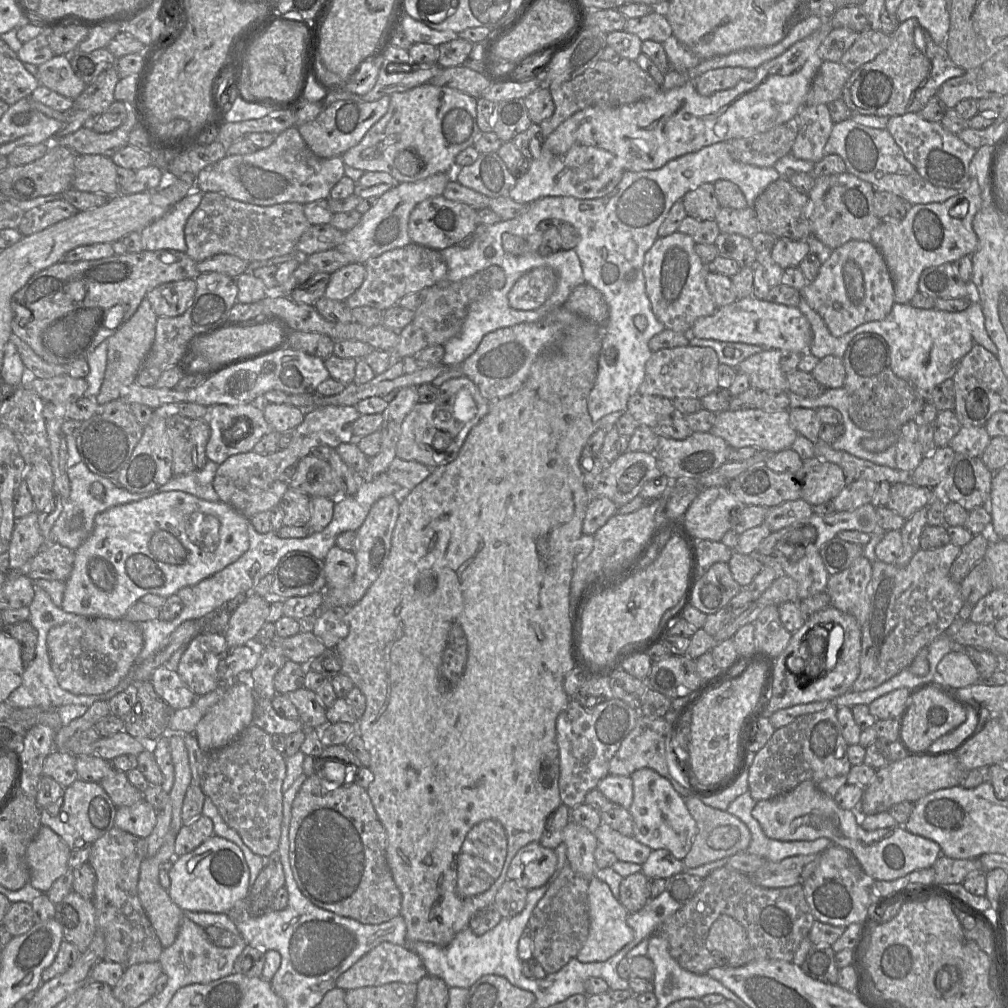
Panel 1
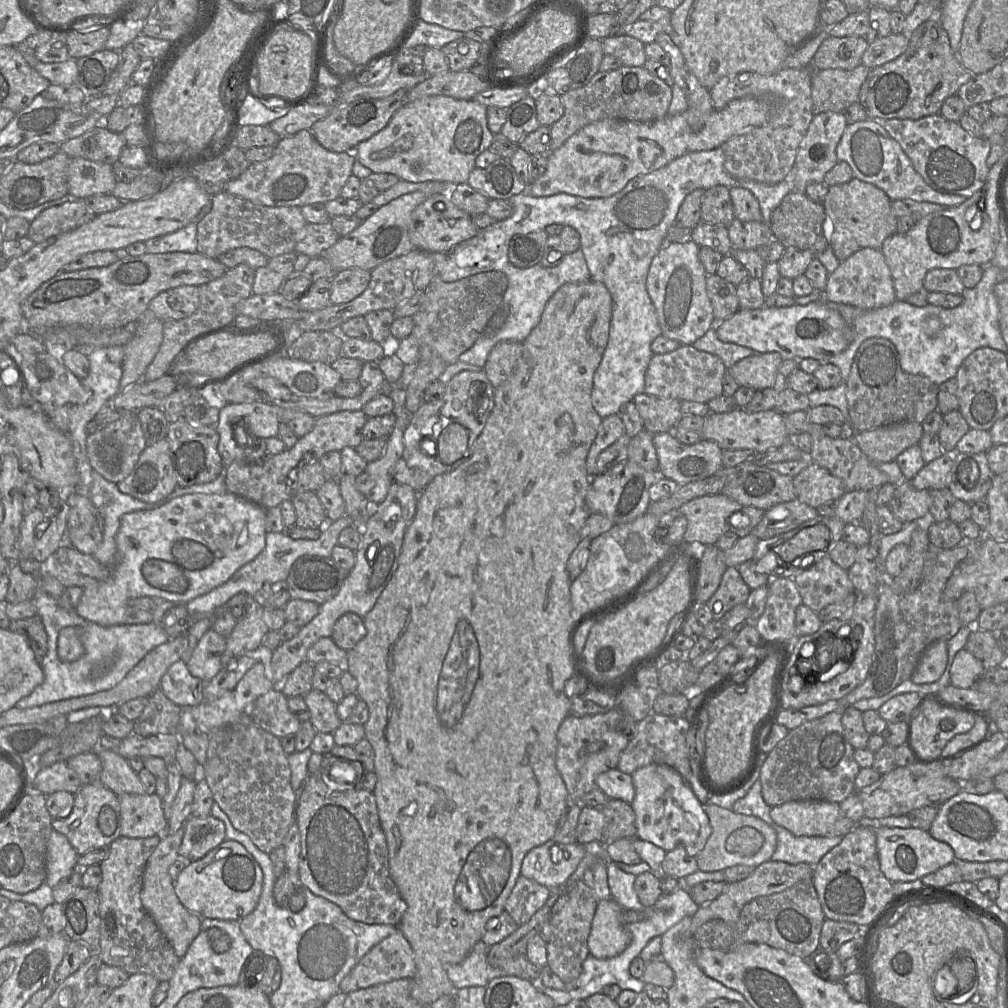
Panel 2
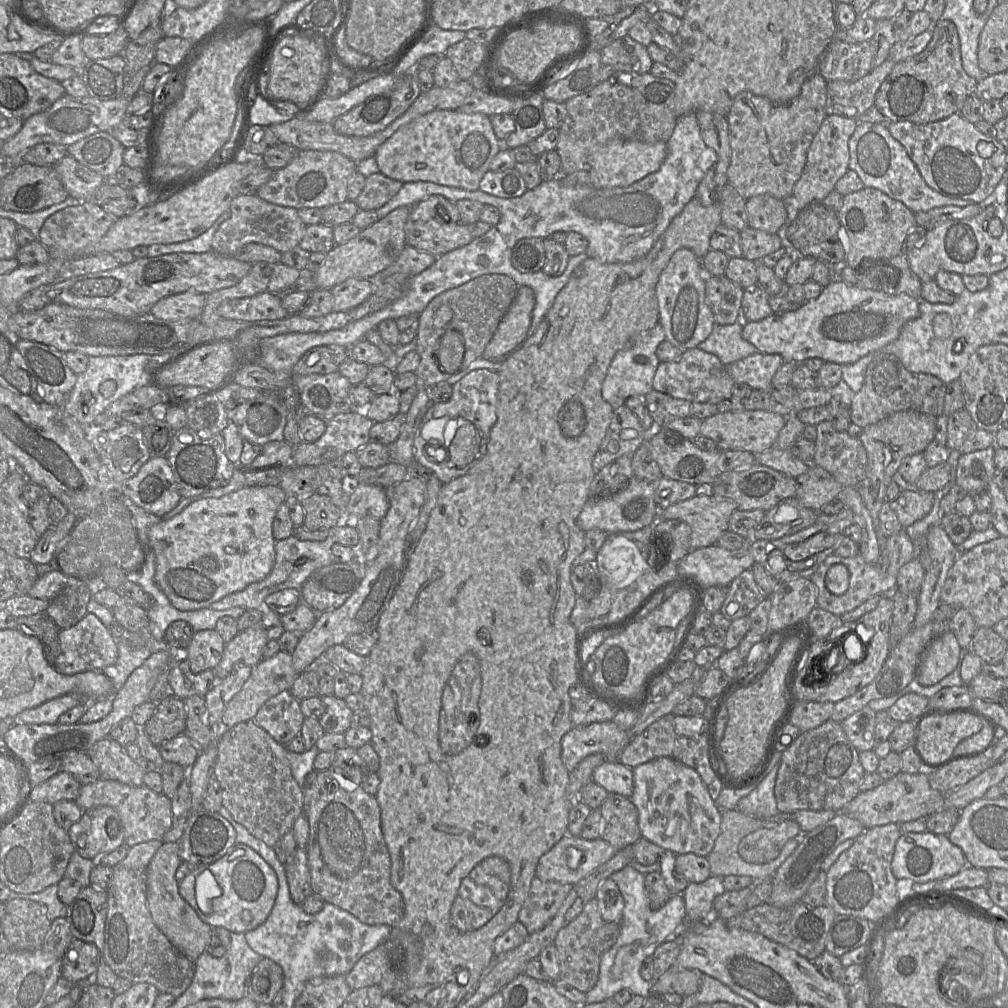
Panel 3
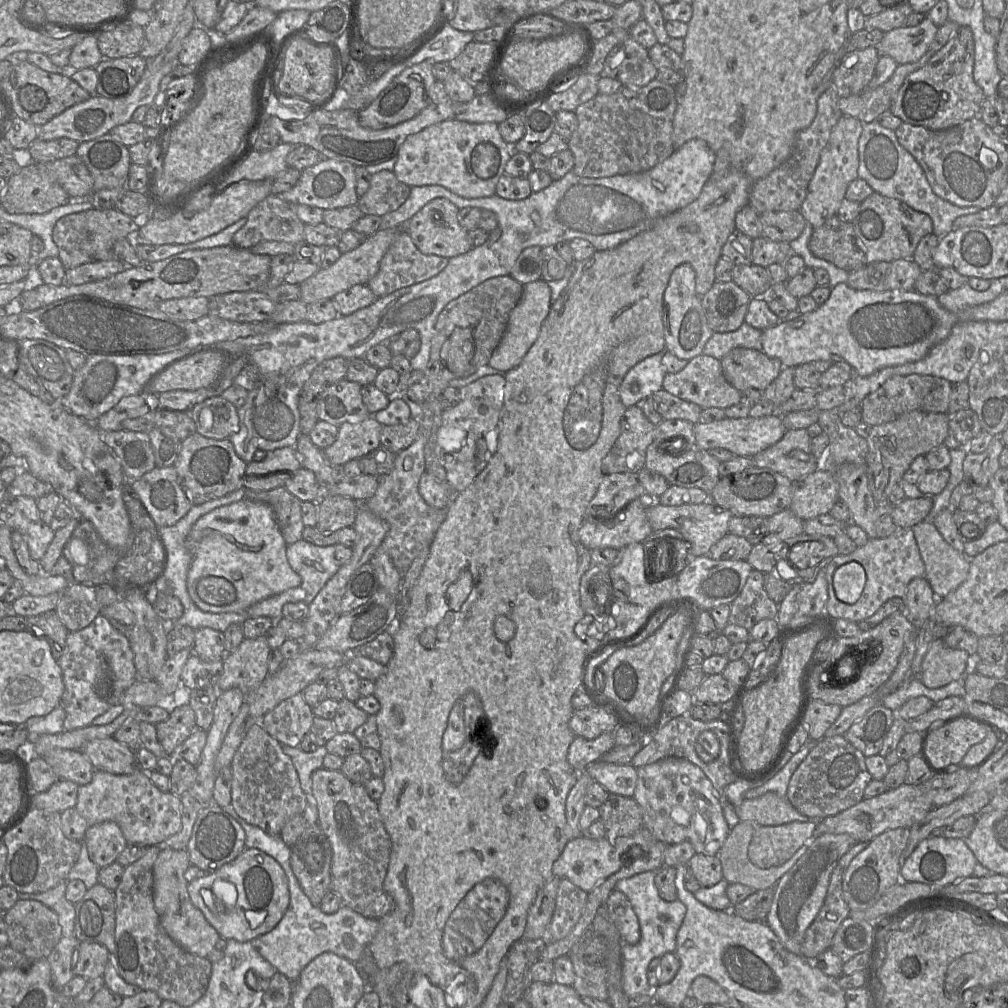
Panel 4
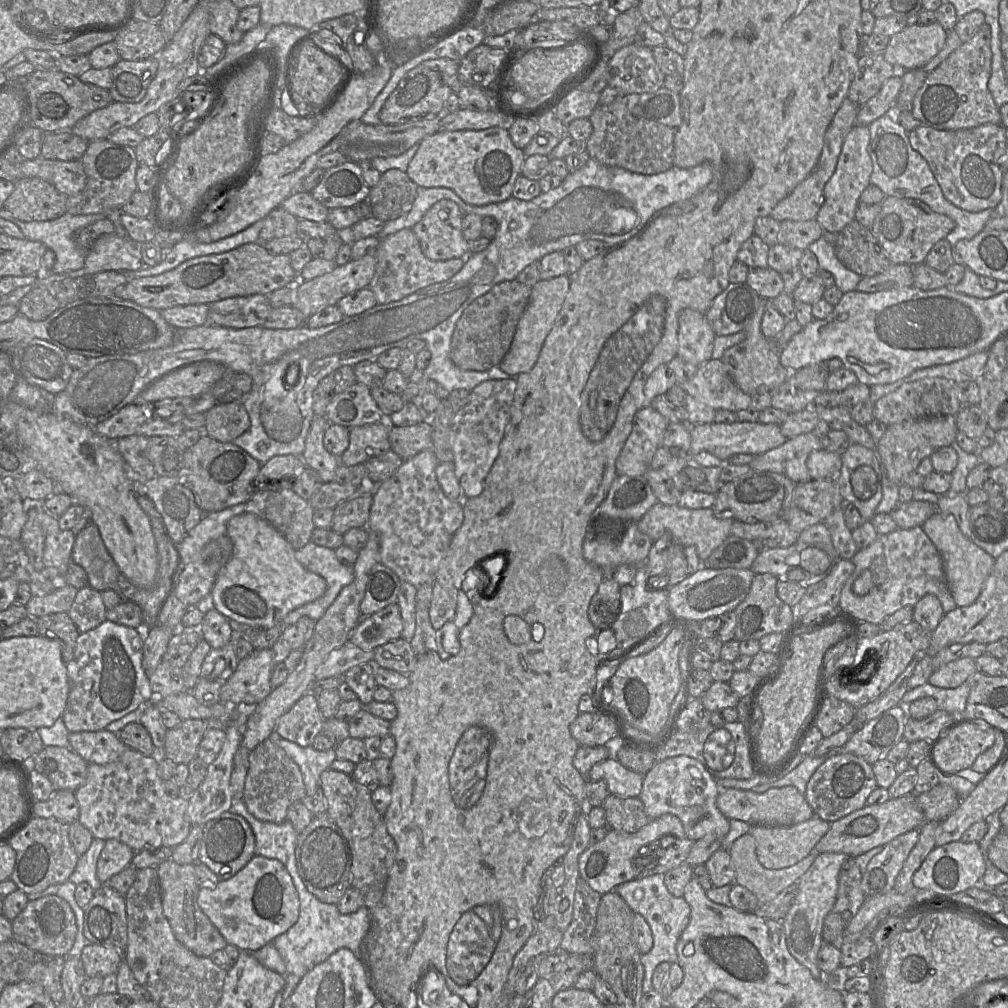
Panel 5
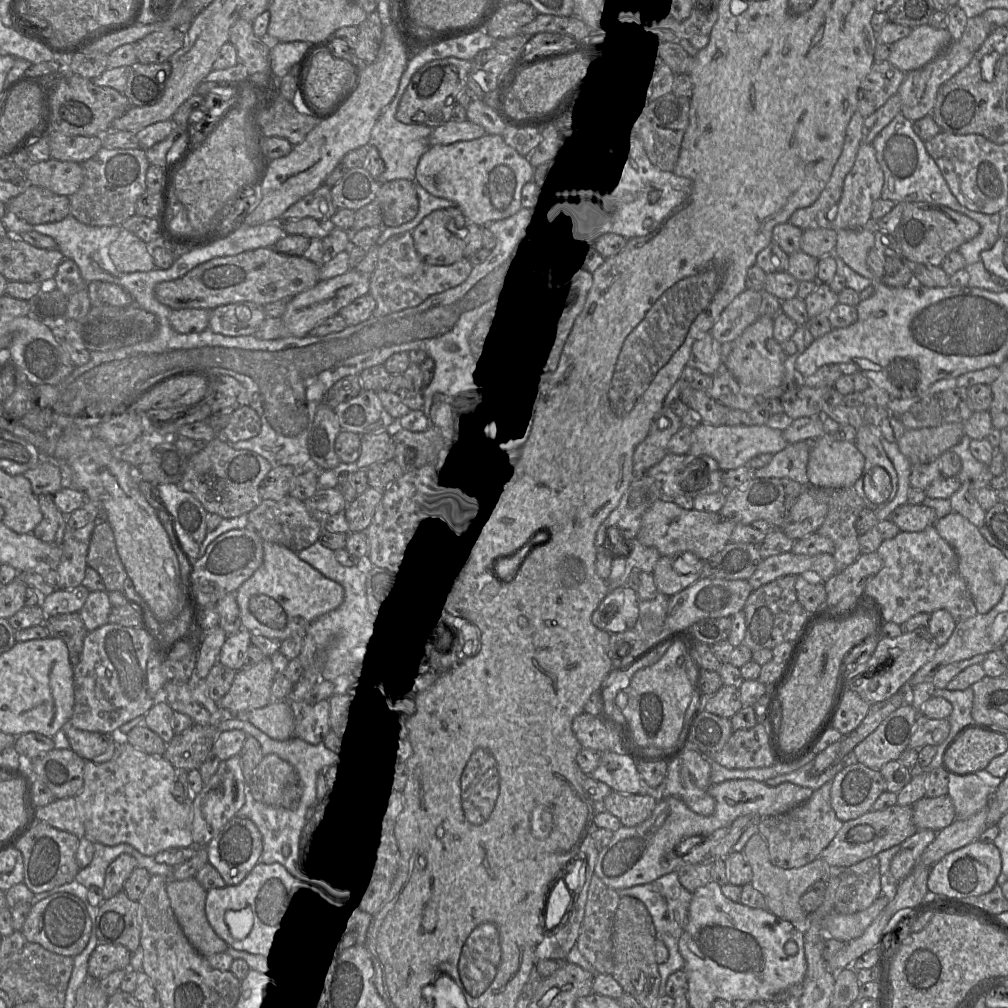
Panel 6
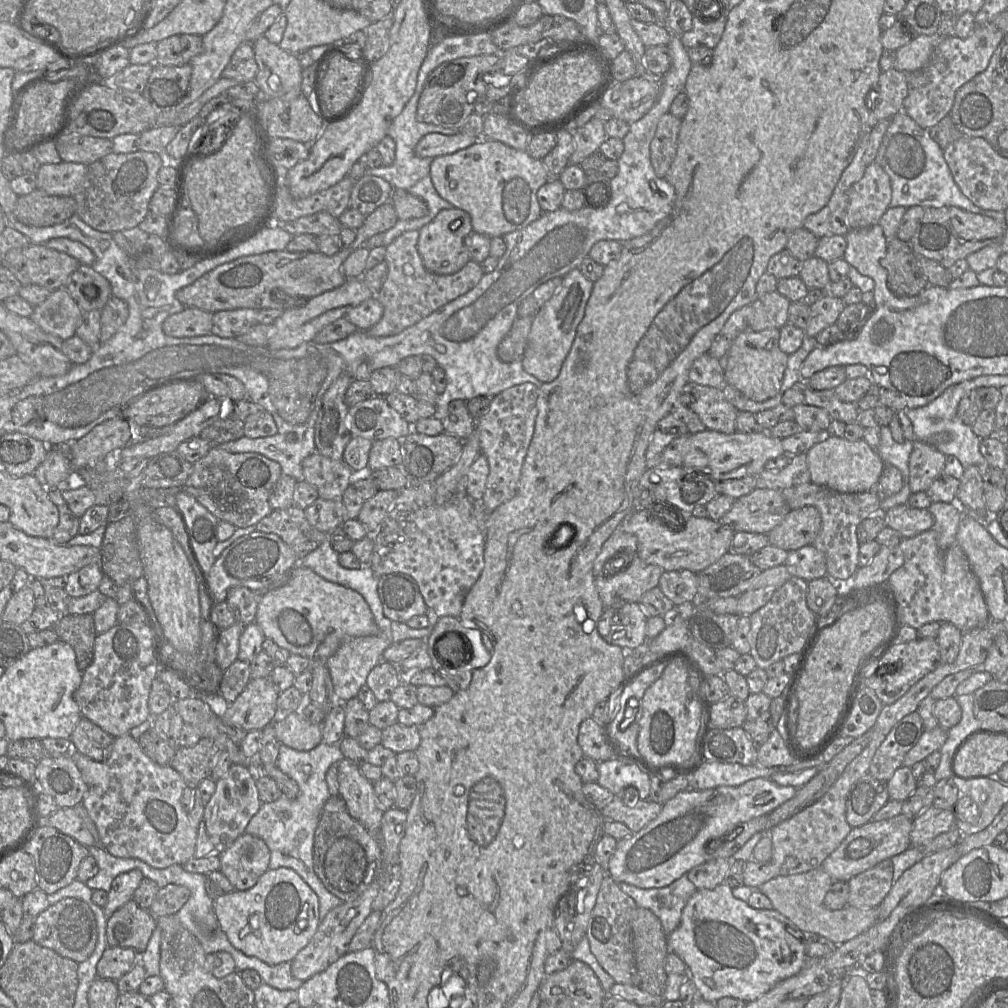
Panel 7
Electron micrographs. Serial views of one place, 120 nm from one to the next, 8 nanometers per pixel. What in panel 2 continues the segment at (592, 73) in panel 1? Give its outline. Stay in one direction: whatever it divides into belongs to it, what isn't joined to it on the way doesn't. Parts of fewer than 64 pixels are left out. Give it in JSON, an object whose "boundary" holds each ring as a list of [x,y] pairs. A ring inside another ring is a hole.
{"boundary":[[[621,66],[616,70],[598,71],[584,86],[560,95],[564,107],[563,116],[550,126],[550,152],[584,126],[604,120],[621,119],[637,122],[653,122],[668,114],[672,100],[672,87],[643,66]]]}

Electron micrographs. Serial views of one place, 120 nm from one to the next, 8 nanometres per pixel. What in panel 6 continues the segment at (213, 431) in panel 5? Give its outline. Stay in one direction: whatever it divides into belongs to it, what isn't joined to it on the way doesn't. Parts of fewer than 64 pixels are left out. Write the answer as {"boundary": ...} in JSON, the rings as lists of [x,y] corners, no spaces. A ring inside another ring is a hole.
{"boundary":[[[240,406],[231,412],[227,426],[218,433],[217,438],[233,443],[249,440],[257,436],[260,430],[261,420],[257,412],[251,407]]]}

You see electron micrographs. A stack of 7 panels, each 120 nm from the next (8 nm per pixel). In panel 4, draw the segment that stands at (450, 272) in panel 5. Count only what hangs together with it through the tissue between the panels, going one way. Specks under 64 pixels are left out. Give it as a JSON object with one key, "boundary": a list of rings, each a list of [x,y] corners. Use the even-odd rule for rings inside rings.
{"boundary":[[[400,229],[400,233],[382,258],[376,275],[367,285],[376,298],[383,297],[398,289],[423,282],[436,276],[447,266],[448,261],[449,258],[446,257],[423,254],[415,246],[410,235],[404,229]]]}

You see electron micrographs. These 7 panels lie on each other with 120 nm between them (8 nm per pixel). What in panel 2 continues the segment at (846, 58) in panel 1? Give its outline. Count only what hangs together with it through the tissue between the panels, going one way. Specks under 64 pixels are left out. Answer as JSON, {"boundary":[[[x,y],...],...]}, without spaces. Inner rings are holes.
{"boundary":[[[903,32],[871,40],[862,56],[861,65],[870,69],[881,66],[903,54],[908,45],[909,35]]]}

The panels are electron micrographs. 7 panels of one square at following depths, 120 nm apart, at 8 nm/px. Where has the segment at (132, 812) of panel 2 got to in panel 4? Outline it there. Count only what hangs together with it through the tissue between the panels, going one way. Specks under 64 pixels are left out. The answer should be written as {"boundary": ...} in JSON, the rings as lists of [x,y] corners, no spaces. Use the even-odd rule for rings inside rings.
{"boundary":[[[140,768],[129,775],[95,770],[90,783],[80,785],[76,809],[89,825],[104,821],[117,823],[128,844],[161,845],[176,834],[182,825],[180,796],[162,792],[150,780],[148,772]]]}

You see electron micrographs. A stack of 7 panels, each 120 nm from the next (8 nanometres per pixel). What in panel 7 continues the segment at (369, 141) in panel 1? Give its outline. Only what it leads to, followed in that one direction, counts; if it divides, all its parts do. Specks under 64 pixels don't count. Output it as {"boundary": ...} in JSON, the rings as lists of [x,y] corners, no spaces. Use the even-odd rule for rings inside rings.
{"boundary":[[[486,138],[478,139],[471,146],[452,154],[433,158],[429,176],[441,198],[470,215],[473,231],[490,238],[503,237],[509,232],[525,228],[538,219],[543,211],[537,200],[537,191],[553,178],[542,160],[531,157],[526,151]]]}

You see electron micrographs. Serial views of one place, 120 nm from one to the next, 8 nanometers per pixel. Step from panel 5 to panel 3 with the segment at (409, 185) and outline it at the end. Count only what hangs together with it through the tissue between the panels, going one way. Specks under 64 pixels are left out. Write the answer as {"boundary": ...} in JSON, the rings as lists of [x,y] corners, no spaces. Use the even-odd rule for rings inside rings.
{"boundary":[[[380,172],[374,173],[366,177],[365,186],[355,203],[360,210],[377,210],[390,201],[403,184]]]}

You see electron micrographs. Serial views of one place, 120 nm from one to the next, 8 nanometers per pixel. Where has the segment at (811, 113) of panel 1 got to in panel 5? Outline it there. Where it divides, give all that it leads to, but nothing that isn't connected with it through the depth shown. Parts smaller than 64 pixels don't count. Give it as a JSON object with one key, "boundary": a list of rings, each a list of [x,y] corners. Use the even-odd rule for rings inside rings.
{"boundary":[[[854,126],[846,135],[836,169],[824,187],[824,202],[816,221],[824,232],[839,233],[855,221],[855,213],[862,192],[870,185],[873,164],[869,155],[870,132],[867,126]]]}

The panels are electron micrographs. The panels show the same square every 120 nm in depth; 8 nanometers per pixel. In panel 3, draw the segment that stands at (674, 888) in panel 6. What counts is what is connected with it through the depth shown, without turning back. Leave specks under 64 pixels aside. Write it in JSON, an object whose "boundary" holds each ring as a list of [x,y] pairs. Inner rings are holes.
{"boundary":[[[632,862],[609,878],[614,880],[624,898],[623,919],[620,924],[620,934],[615,944],[600,955],[599,978],[596,985],[586,992],[586,1003],[601,1002],[613,999],[614,995],[628,989],[633,995],[647,998],[651,995],[651,982],[644,980],[640,974],[642,962],[652,957],[659,945],[670,939],[674,934],[683,930],[686,909],[681,893],[672,894],[667,903],[660,909],[652,910],[645,890],[645,875],[660,872],[659,862],[644,865]]]}

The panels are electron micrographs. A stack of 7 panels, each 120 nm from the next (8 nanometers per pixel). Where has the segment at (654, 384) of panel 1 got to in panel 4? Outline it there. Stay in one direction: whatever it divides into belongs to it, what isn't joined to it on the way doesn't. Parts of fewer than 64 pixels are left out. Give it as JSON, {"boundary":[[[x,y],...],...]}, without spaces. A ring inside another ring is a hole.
{"boundary":[[[700,354],[688,361],[687,365],[679,372],[666,373],[662,389],[678,398],[693,402],[703,408],[722,408],[740,403],[740,391],[733,387],[725,378],[720,360]]]}

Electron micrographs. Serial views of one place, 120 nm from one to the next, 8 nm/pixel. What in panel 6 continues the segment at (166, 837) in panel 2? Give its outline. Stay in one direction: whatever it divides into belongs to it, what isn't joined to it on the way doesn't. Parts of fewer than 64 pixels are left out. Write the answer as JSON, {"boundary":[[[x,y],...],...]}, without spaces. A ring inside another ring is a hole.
{"boundary":[[[191,877],[185,880],[169,879],[166,892],[190,944],[204,957],[226,952],[228,944],[214,931],[206,916],[207,890]]]}

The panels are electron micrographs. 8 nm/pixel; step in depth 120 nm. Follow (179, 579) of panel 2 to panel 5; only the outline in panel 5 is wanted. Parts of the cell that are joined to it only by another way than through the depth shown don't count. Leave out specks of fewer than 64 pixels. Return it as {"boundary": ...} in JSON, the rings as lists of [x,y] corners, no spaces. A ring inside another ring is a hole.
{"boundary":[[[244,512],[232,517],[227,524],[227,532],[233,542],[233,552],[229,561],[219,571],[210,599],[211,606],[230,620],[241,624],[272,628],[283,624],[284,617],[293,610],[322,597],[327,589],[326,580],[306,569],[295,557],[295,549],[267,521]]]}

